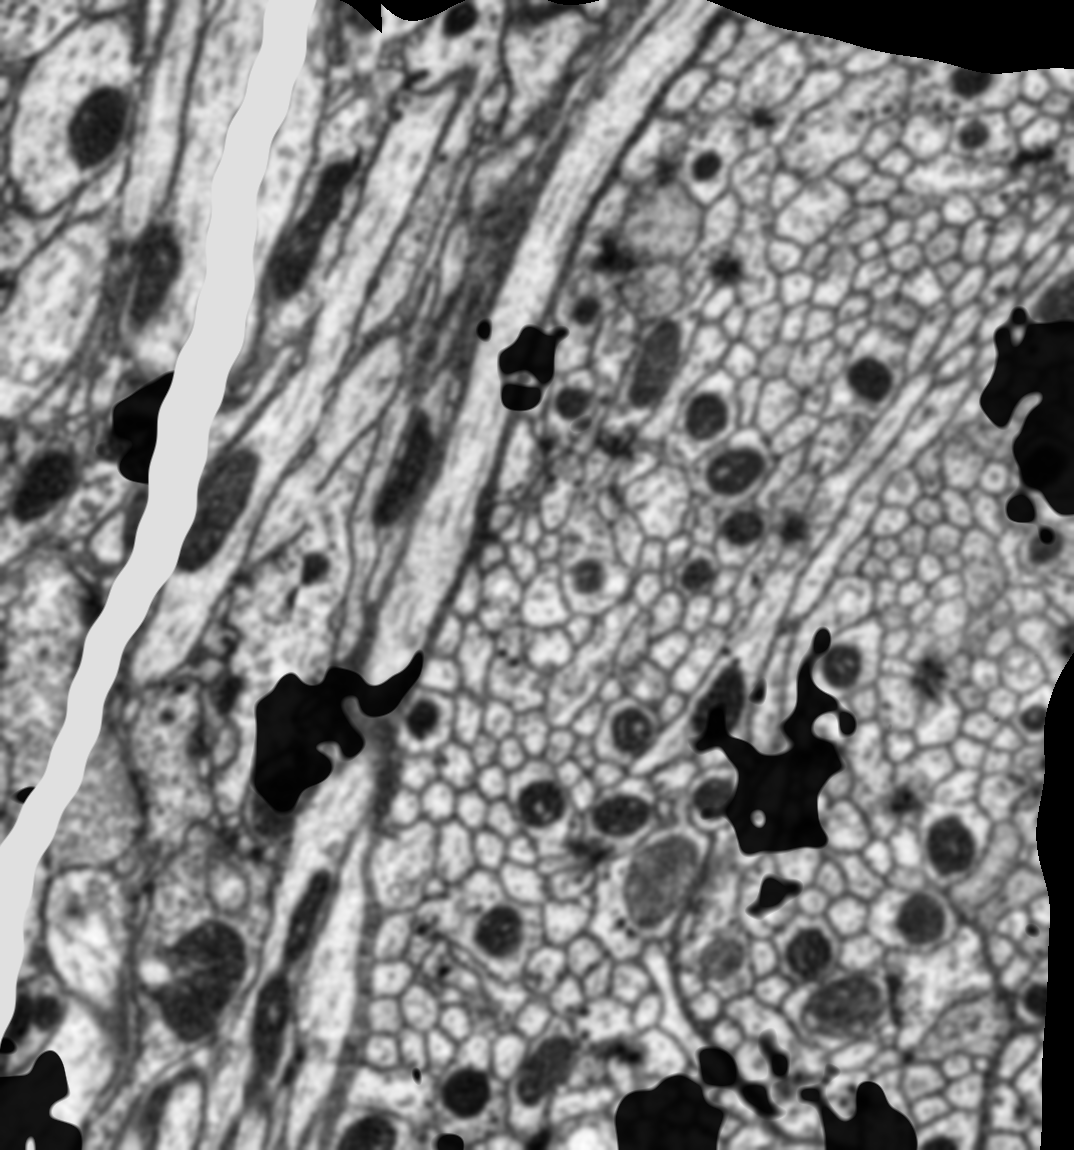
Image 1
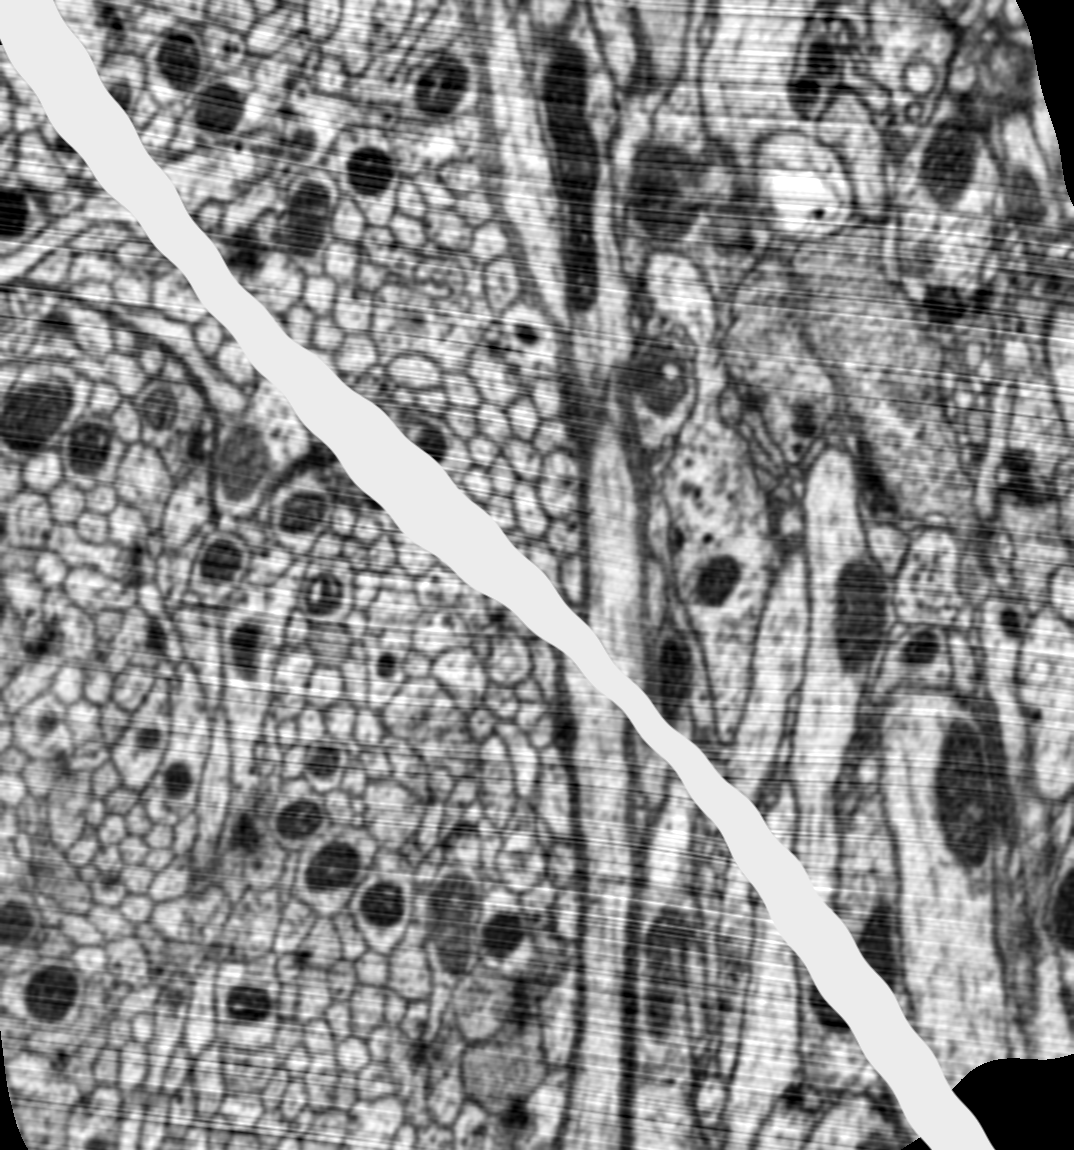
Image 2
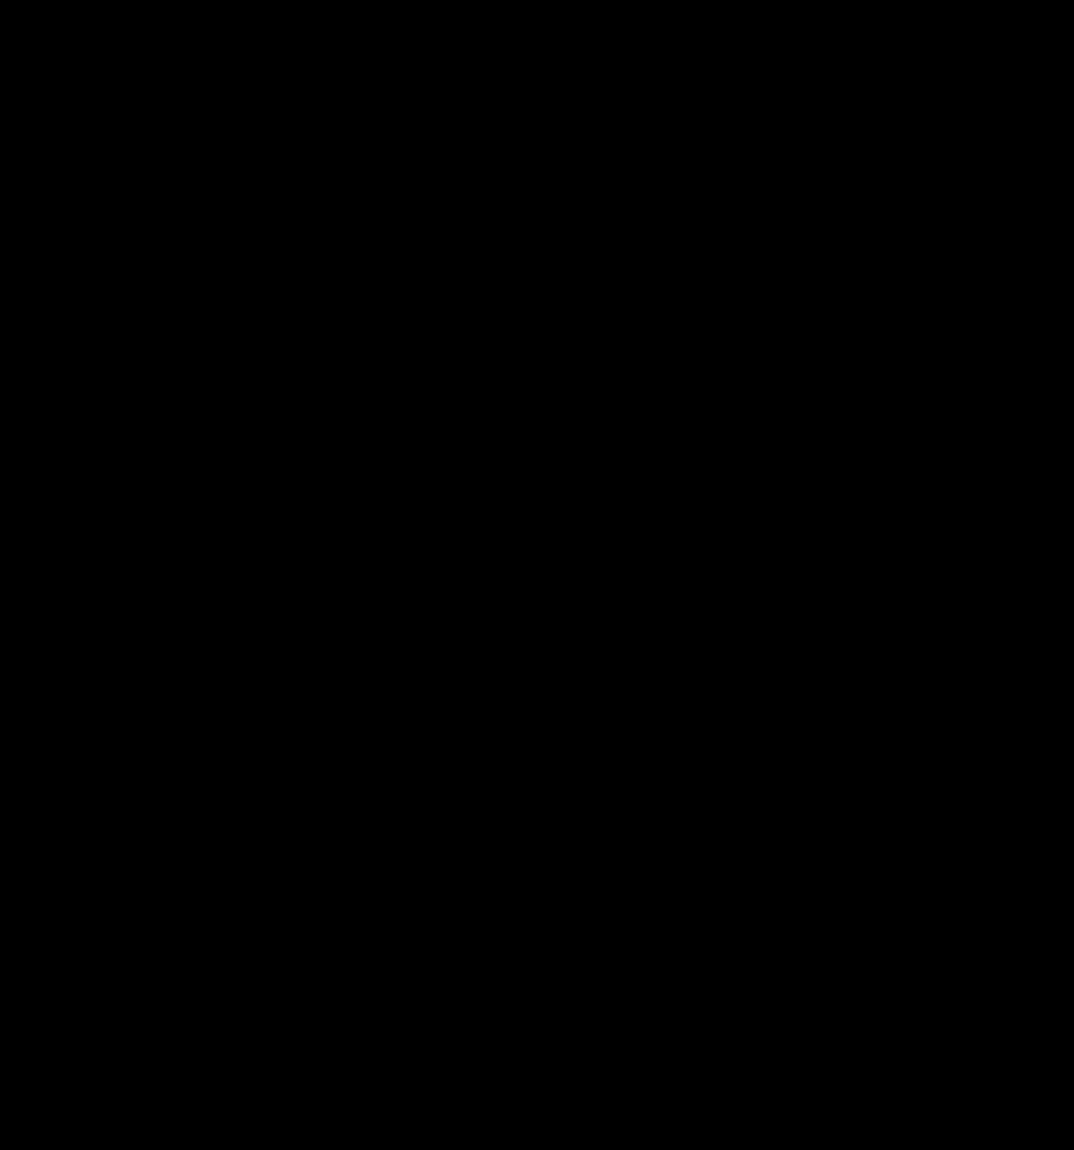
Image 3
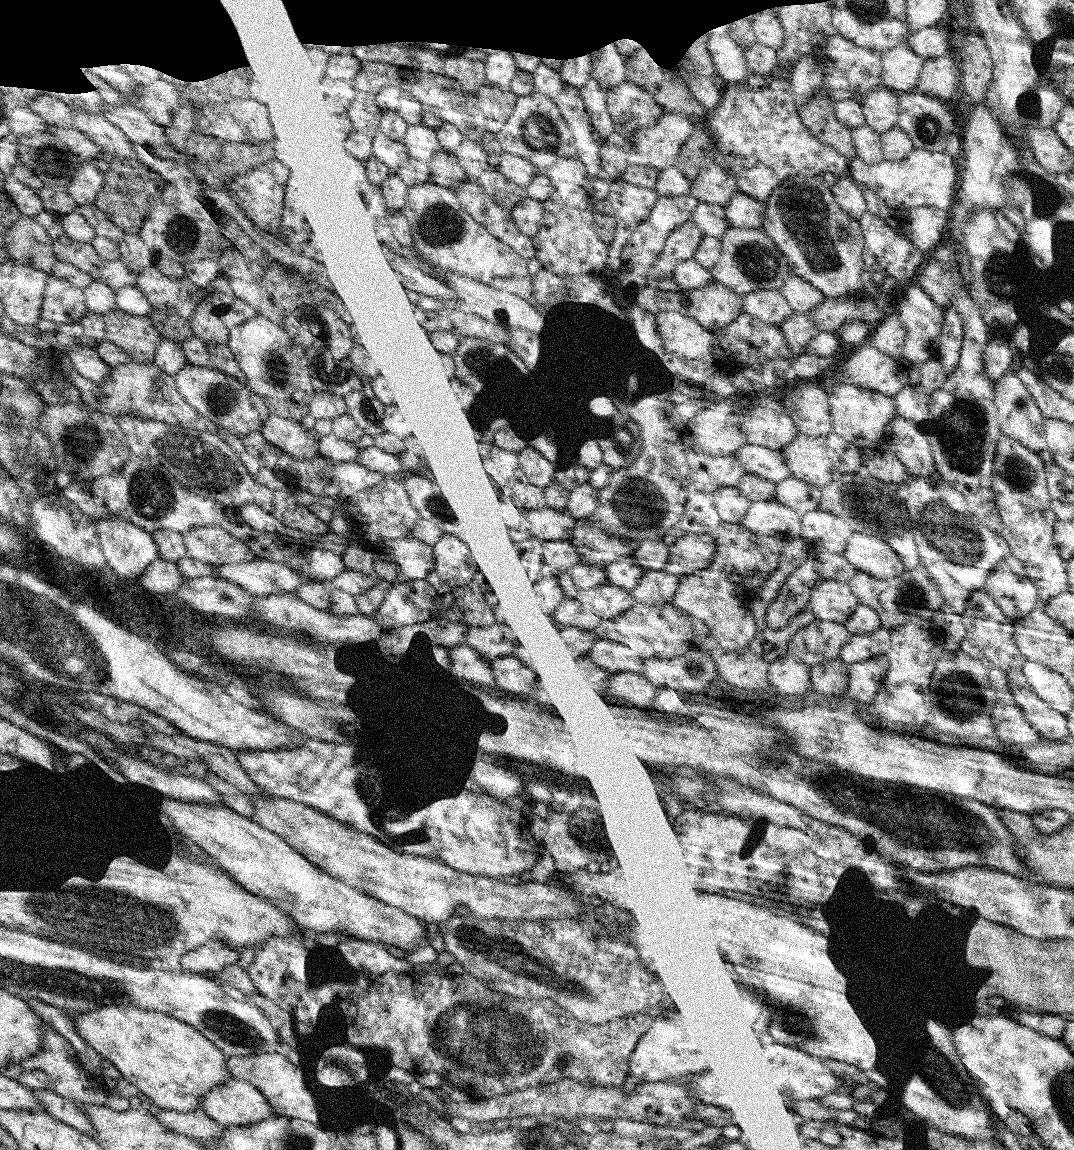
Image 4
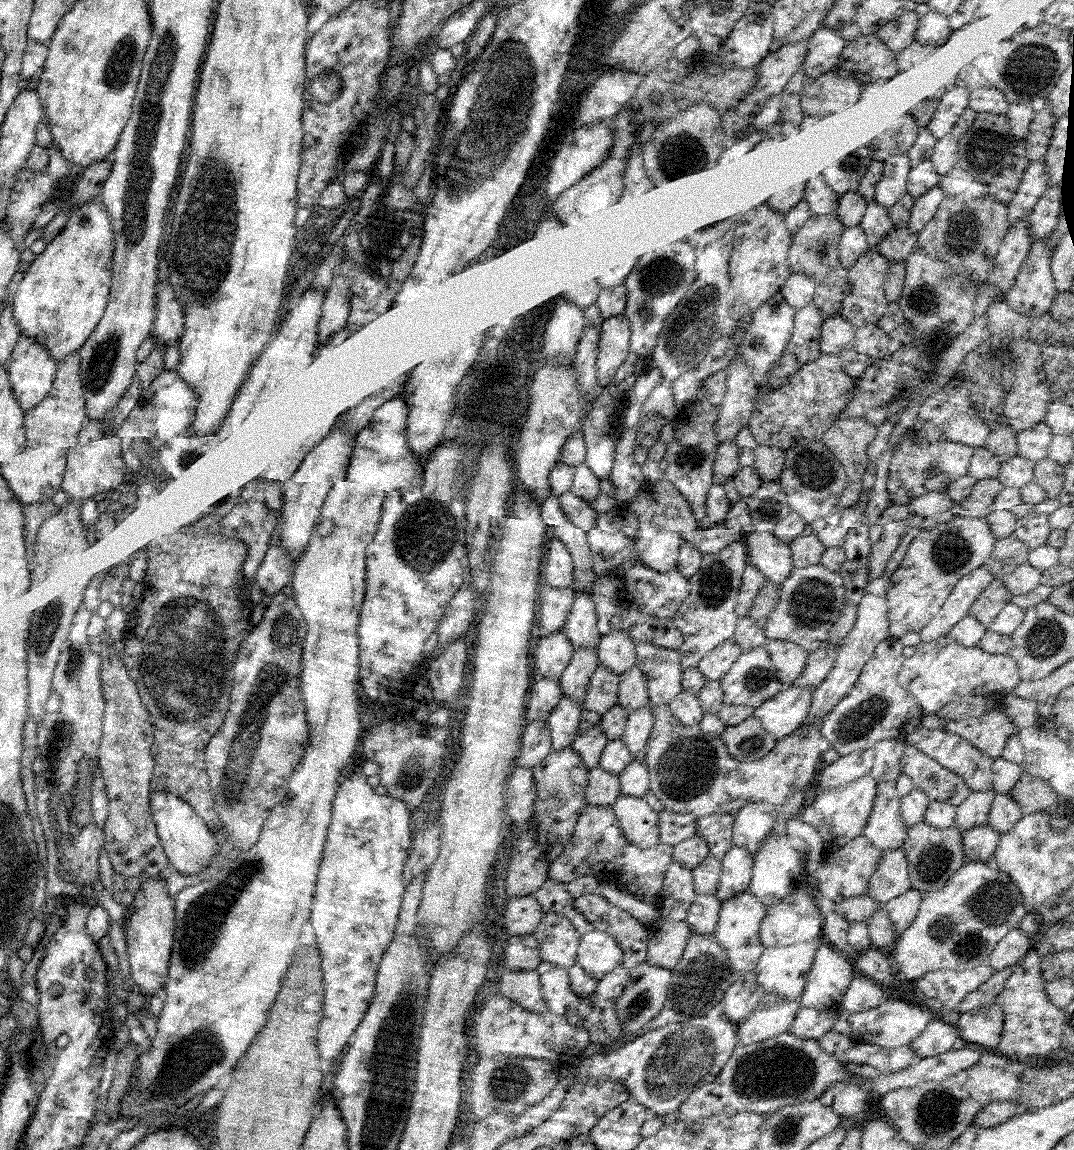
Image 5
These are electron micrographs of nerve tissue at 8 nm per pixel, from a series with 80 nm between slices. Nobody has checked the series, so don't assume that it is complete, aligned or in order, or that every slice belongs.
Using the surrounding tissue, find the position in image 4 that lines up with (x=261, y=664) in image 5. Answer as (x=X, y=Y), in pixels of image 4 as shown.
(x=498, y=964)

